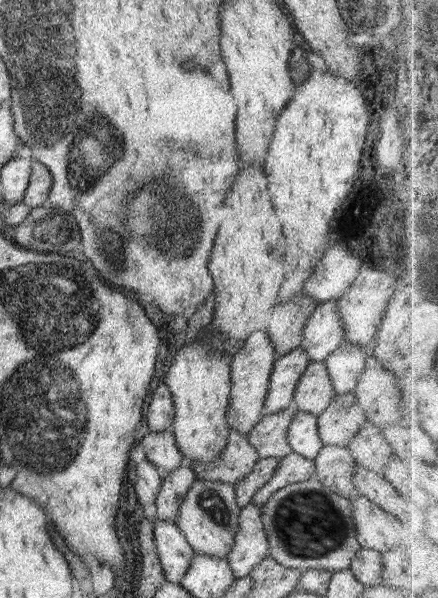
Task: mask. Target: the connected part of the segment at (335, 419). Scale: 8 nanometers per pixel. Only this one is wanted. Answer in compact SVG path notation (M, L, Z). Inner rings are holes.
M353 392L336 395L330 406L317 417L317 429L324 446L347 448L367 421L363 408Z

